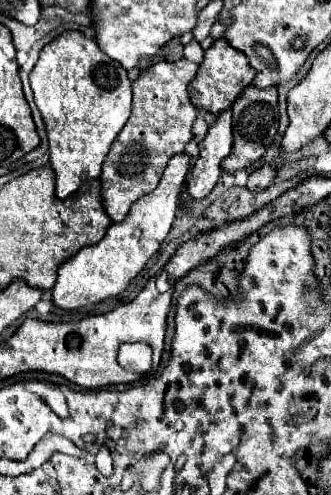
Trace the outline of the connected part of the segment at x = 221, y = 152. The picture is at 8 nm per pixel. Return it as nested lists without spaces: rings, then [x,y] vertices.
[[[223,110],[199,144],[199,158],[187,180],[187,192],[193,198],[207,196],[221,176],[221,160],[231,154],[231,110]]]

